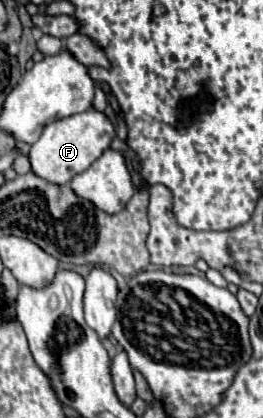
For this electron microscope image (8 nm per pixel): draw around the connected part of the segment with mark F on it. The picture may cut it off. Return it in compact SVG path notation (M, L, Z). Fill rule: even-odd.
M93 107L83 113L75 113L65 119L53 121L45 127L39 141L35 141L31 147L29 153L31 169L35 171L35 175L51 183L59 183L59 185L69 183L77 173L83 173L95 159L99 159L105 149L109 149L115 135L117 133L109 117L103 111L97 111Z

